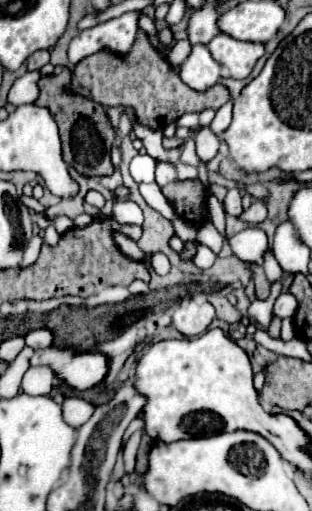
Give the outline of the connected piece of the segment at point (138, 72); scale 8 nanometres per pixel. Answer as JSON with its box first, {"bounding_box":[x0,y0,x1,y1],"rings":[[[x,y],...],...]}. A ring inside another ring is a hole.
{"bounding_box":[74,29,230,129],"rings":[[[138,29],[138,37],[132,49],[124,55],[112,53],[110,49],[100,49],[96,55],[82,59],[74,69],[76,81],[92,93],[92,99],[104,107],[132,107],[136,111],[138,123],[150,129],[164,129],[180,115],[190,111],[214,109],[218,111],[228,99],[230,93],[224,85],[214,85],[208,91],[194,91],[182,83],[178,73],[172,73],[170,63],[152,47],[148,35]]]}

